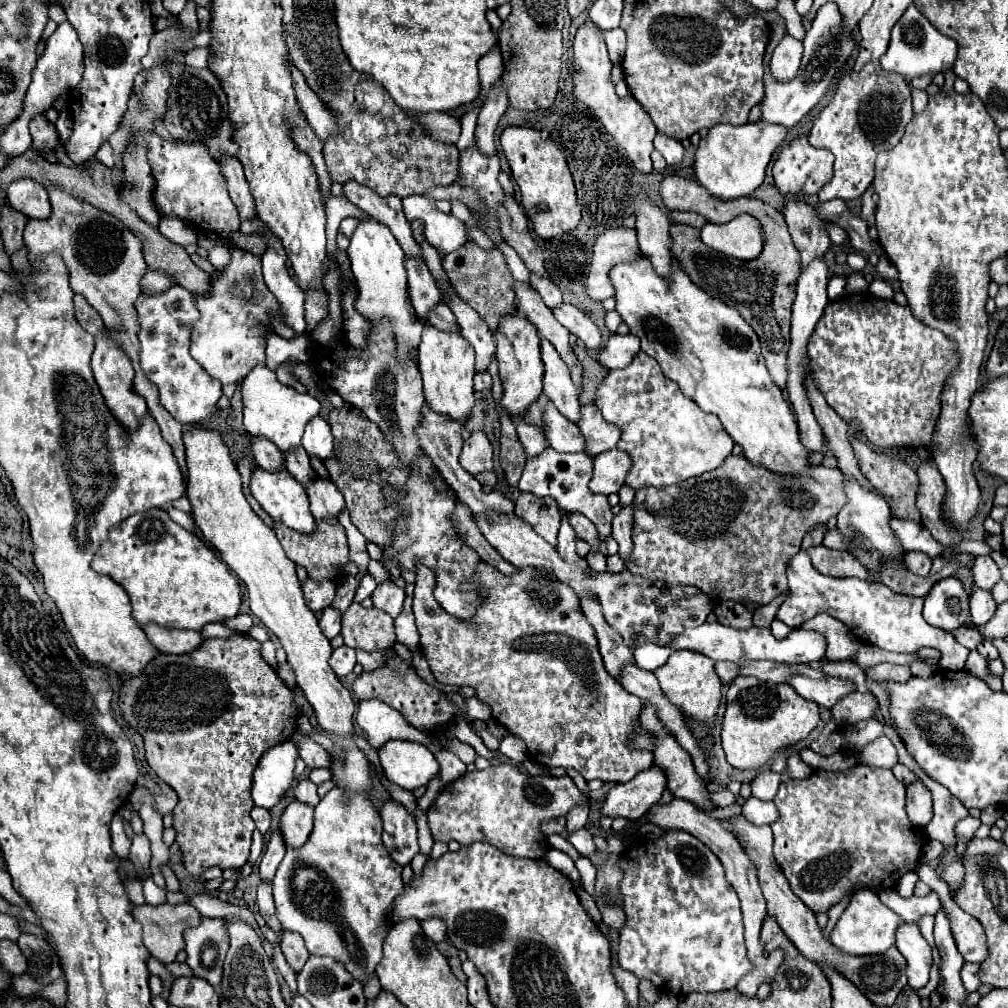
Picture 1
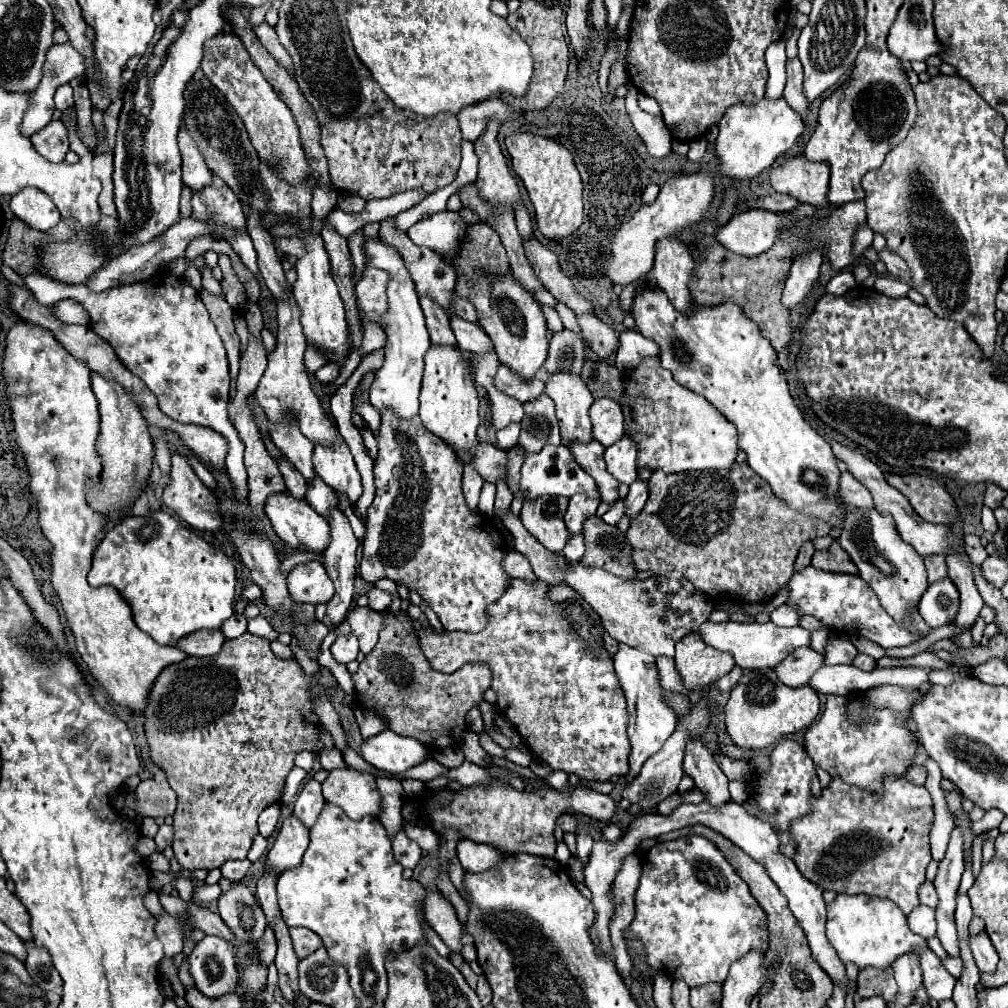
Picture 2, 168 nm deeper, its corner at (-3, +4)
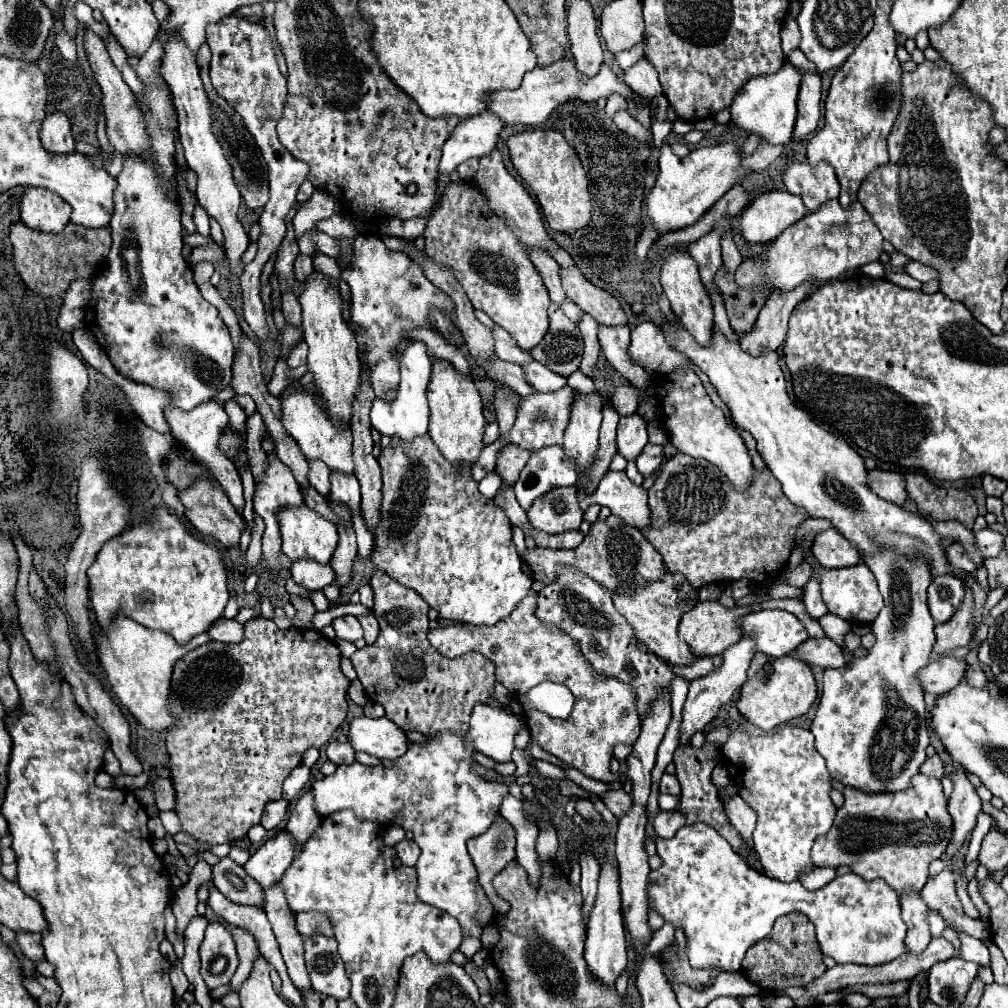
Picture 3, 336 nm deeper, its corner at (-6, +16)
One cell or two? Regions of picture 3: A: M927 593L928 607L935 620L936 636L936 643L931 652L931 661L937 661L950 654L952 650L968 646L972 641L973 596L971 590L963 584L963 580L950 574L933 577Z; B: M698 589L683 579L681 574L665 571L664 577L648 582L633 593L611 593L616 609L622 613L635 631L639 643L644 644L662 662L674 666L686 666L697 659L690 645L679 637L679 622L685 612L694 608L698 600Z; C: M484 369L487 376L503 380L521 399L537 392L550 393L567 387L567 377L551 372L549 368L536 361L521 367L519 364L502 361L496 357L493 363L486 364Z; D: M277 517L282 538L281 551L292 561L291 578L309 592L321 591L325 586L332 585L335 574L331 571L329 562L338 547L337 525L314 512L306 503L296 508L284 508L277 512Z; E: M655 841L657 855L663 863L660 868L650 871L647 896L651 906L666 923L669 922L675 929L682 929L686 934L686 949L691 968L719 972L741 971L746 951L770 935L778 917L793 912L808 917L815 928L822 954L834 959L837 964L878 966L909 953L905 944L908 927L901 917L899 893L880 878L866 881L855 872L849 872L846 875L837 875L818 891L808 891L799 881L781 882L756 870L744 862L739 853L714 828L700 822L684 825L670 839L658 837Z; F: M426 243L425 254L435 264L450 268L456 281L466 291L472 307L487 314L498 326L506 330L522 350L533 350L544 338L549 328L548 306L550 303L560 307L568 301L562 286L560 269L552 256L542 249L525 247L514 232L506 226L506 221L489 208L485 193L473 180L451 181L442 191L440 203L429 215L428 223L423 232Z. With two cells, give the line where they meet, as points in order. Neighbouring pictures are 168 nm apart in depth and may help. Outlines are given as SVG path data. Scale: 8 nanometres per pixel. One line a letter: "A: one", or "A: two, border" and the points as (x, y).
A: two, border (965, 586), (964, 597), (955, 612), (946, 621), (935, 623)
B: one
C: two, border (523, 367), (522, 371), (526, 382), (535, 392)
D: two, border (292, 562), (296, 559), (306, 558), (328, 564)
E: one
F: two, border (526, 247), (526, 255), (541, 276), (551, 301)

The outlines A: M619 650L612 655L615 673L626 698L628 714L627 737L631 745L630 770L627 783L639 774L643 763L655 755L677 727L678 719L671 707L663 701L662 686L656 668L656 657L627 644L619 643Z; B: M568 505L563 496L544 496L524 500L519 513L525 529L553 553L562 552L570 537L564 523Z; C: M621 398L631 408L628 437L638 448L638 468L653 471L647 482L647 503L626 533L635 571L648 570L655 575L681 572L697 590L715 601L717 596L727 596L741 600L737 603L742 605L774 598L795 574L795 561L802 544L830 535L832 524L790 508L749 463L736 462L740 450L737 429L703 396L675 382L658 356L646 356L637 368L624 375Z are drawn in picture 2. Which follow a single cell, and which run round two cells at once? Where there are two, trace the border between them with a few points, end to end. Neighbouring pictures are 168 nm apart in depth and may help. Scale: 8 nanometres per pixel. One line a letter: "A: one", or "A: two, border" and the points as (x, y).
A: one
B: one
C: two, border (735, 461), (726, 470), (704, 469), (675, 473), (666, 473), (662, 469), (653, 471)

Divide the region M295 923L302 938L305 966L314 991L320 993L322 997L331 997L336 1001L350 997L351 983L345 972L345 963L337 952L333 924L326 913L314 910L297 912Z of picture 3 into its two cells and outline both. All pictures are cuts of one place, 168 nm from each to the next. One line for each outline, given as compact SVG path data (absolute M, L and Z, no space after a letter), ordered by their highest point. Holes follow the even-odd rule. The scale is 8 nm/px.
M314 910L297 912L295 923L301 936L323 934L323 936L333 937L334 935L333 924L324 912Z
M313 934L301 938L305 966L314 991L336 1001L350 997L351 983L345 972L345 963L337 952L335 937Z

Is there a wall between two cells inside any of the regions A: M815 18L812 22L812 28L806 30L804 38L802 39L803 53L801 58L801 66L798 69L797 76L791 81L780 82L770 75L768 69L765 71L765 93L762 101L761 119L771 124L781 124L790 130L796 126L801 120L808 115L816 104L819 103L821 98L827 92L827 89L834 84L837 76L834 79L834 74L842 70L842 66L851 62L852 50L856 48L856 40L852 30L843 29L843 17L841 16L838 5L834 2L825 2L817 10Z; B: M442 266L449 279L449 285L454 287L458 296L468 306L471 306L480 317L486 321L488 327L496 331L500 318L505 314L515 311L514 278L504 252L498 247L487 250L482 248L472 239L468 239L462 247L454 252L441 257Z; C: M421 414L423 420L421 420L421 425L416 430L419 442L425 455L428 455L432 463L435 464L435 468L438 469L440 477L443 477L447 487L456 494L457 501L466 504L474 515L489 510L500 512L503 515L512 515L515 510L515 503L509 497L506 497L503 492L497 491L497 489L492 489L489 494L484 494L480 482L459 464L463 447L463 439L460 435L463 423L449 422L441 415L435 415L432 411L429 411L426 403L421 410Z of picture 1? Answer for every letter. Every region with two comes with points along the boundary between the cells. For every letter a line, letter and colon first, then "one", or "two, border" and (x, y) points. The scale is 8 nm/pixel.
A: one
B: one
C: one

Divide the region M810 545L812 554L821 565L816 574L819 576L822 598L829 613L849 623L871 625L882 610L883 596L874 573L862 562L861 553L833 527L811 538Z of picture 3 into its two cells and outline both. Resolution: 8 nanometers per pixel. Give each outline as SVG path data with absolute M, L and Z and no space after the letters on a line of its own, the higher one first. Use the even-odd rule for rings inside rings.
M831 527L811 538L811 552L821 567L837 569L861 563L861 553L838 530Z
M865 563L856 566L842 567L837 569L820 567L817 570L822 598L829 613L847 620L849 623L862 623L871 625L883 607L883 596L880 593L876 577Z

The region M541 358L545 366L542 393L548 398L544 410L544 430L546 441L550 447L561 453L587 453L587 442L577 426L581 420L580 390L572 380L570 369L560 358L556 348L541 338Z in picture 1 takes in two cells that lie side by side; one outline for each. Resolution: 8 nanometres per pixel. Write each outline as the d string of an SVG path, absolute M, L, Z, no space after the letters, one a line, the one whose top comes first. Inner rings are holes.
M541 338L541 358L545 366L542 393L552 401L564 419L572 423L581 420L580 390L572 380L570 369L560 358L556 348Z
M552 401L546 402L544 422L543 433L554 450L561 453L587 453L587 442L577 423L564 419Z

